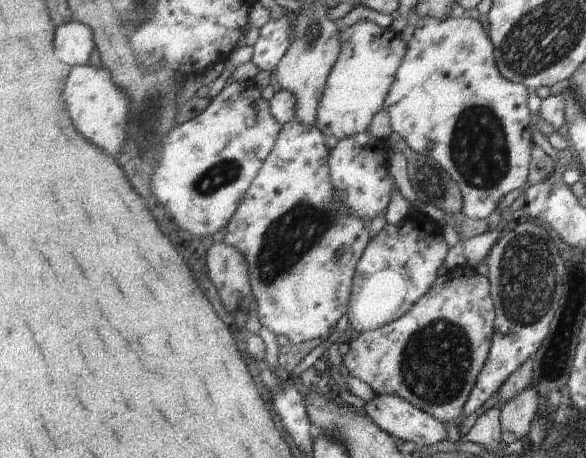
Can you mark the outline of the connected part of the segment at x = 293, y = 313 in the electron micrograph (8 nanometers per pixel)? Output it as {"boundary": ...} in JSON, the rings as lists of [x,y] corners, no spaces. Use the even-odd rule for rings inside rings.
{"boundary":[[[297,118],[287,122],[280,131],[275,148],[272,149],[270,156],[268,156],[267,161],[263,164],[263,168],[260,169],[258,176],[256,176],[255,181],[252,183],[251,189],[247,192],[247,196],[244,197],[243,204],[240,205],[235,216],[227,224],[226,234],[222,239],[226,244],[237,248],[246,257],[251,276],[251,285],[258,306],[259,322],[265,327],[272,329],[274,334],[286,336],[288,340],[296,344],[306,342],[306,340],[322,340],[322,338],[326,340],[334,334],[340,318],[349,311],[359,260],[363,257],[365,249],[371,242],[371,239],[368,237],[370,221],[352,214],[351,208],[346,203],[340,204],[340,201],[336,201],[336,198],[334,198],[336,188],[331,179],[330,160],[331,150],[326,146],[326,135],[323,131],[316,125],[305,125]],[[342,246],[350,246],[353,249],[353,255],[347,265],[338,264],[338,252],[340,252]]]}

